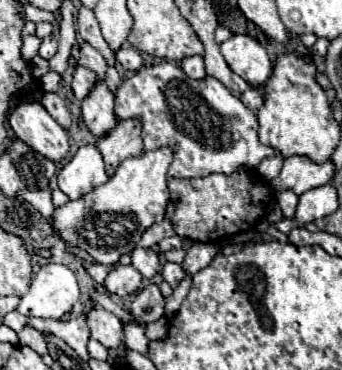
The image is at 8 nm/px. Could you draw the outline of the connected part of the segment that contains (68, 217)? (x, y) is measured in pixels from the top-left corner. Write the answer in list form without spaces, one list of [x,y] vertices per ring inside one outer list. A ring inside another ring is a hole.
[[[162,146],[134,158],[126,158],[110,180],[78,200],[68,200],[64,206],[54,208],[52,228],[70,246],[86,250],[100,264],[116,264],[122,254],[130,254],[140,236],[152,224],[164,220],[168,206],[166,172],[172,164],[174,150]]]

